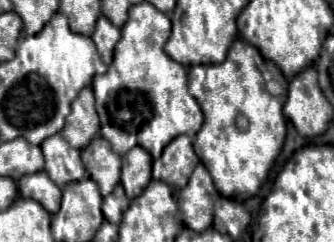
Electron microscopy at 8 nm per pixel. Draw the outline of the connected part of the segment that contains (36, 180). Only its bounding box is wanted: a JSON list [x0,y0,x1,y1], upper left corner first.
[18,172,62,212]

